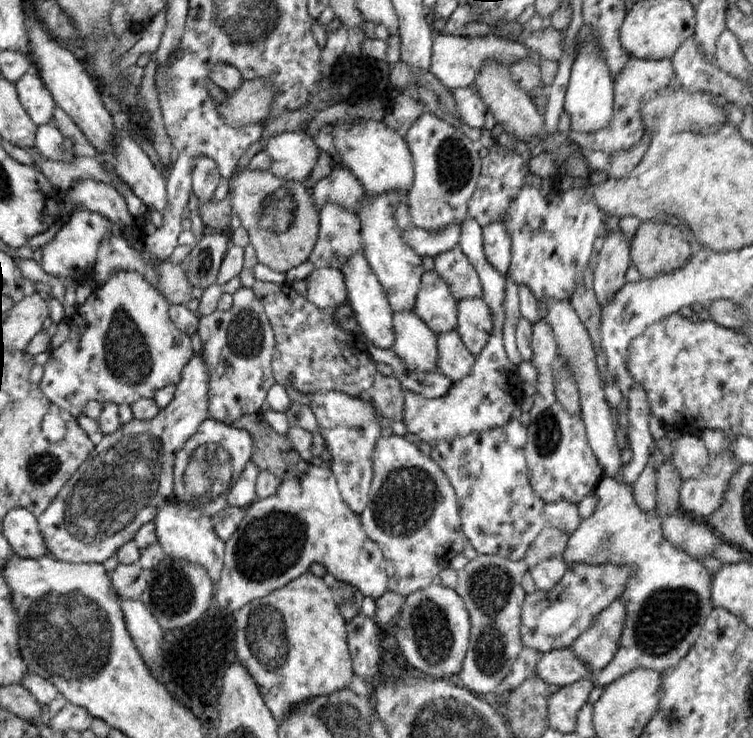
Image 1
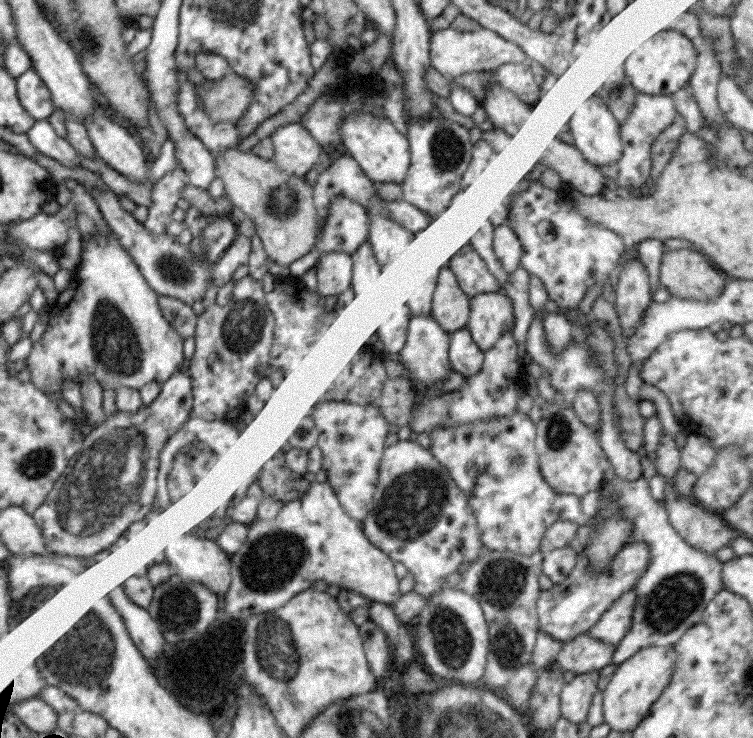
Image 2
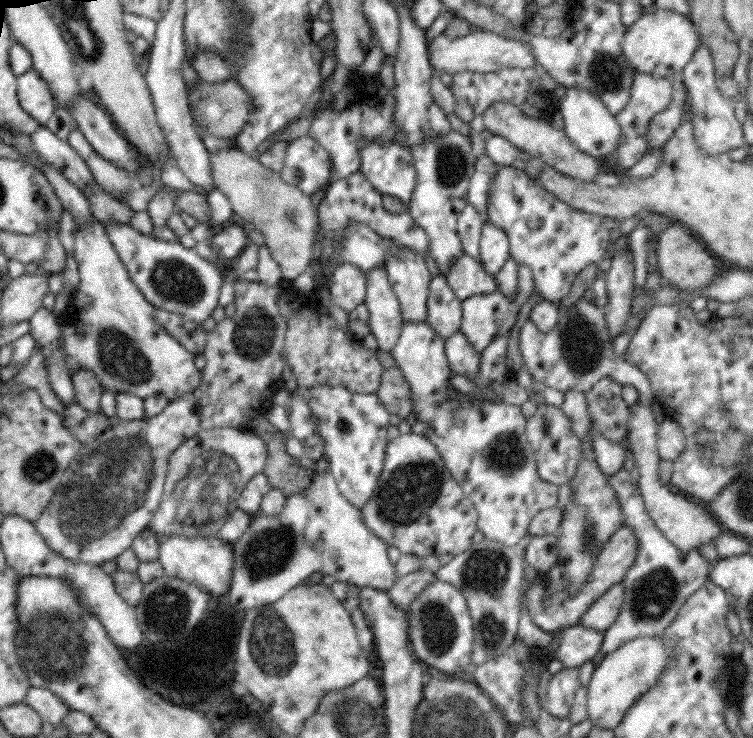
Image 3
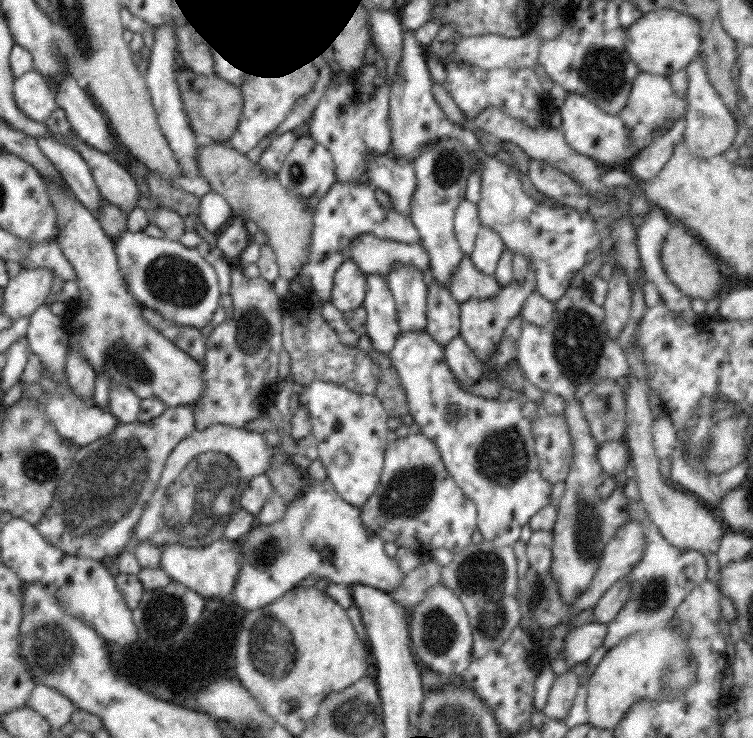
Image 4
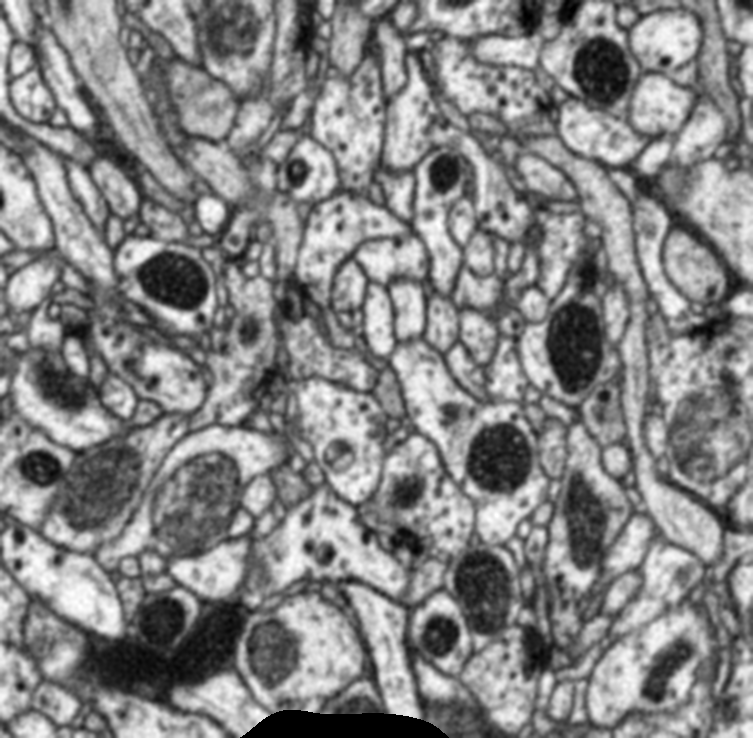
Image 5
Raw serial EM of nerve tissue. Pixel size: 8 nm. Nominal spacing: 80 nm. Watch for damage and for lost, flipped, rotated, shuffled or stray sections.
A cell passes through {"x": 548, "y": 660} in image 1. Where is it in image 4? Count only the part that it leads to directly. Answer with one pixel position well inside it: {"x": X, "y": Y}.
{"x": 581, "y": 644}

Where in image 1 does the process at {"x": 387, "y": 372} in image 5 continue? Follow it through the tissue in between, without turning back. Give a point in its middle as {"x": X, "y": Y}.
{"x": 388, "y": 395}

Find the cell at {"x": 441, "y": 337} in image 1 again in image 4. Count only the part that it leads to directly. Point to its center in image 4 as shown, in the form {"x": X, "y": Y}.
{"x": 469, "y": 369}

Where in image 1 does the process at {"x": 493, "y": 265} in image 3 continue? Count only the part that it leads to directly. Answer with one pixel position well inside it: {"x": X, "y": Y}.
{"x": 499, "y": 245}

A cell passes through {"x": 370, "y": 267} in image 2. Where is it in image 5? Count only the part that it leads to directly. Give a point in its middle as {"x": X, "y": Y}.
{"x": 379, "y": 334}

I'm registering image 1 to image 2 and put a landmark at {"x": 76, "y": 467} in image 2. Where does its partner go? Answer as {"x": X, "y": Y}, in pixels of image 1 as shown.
{"x": 84, "y": 470}

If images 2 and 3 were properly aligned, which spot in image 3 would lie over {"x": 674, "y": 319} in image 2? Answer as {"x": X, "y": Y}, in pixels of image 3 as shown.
{"x": 661, "y": 301}

